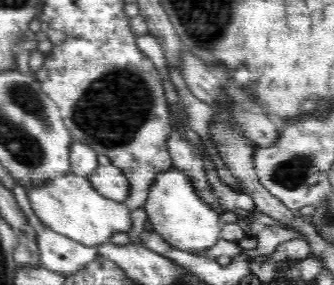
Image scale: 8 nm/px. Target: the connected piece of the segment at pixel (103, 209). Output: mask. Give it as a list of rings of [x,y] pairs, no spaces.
[[[72,172],[65,177],[50,180],[41,188],[28,190],[27,193],[30,208],[44,225],[80,244],[100,249],[101,245],[109,244],[116,232],[127,233],[132,229],[131,210],[124,201],[106,199],[94,189],[87,178]]]

